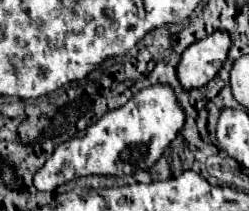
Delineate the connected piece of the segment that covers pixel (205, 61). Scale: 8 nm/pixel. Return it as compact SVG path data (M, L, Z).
M217 31L187 47L179 61L179 81L185 89L207 85L223 67L233 45L231 33Z

